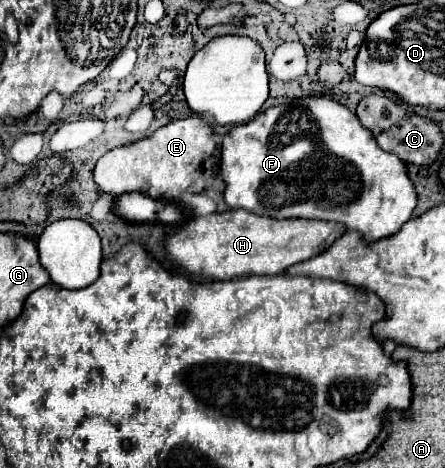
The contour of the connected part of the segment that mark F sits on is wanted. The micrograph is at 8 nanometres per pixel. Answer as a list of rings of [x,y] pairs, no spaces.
[[[305,97],[305,99],[293,99],[291,103],[285,105],[277,105],[271,107],[259,115],[255,115],[255,119],[251,119],[245,125],[237,125],[233,127],[225,137],[223,137],[223,149],[221,149],[221,177],[227,183],[225,187],[225,203],[233,209],[247,209],[253,211],[257,215],[265,215],[265,217],[275,217],[275,219],[319,219],[319,221],[335,221],[335,223],[343,223],[347,229],[355,229],[359,231],[365,241],[373,243],[379,241],[383,237],[389,237],[393,233],[397,233],[403,223],[407,223],[413,217],[413,209],[417,205],[417,191],[413,187],[413,181],[407,175],[407,165],[395,155],[395,153],[387,153],[383,151],[375,139],[373,133],[369,133],[365,127],[361,127],[357,115],[347,109],[345,105],[333,101],[331,97]]]

